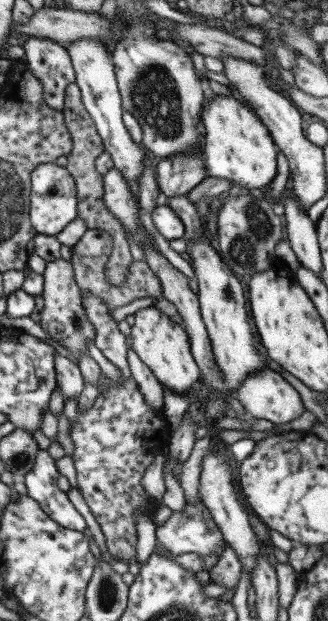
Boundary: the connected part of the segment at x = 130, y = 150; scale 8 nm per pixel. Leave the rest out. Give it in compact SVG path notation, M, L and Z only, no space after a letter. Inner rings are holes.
M77 39L65 42L63 45L74 69L74 83L78 85L84 110L91 116L102 146L111 156L113 166L123 174L129 184L129 189L137 198L137 178L143 169L143 158L146 157L146 153L140 144L136 144L130 139L122 119L120 119L120 114L122 114L121 98L111 58L104 45L94 39Z

